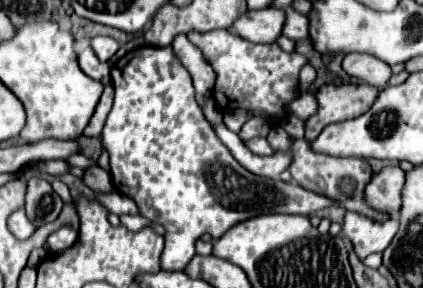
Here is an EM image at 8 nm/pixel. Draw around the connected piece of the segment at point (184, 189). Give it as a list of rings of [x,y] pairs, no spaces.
[[[142,45],[124,57],[128,59],[116,61],[110,71],[116,95],[114,95],[112,111],[102,131],[102,145],[110,155],[110,173],[112,173],[114,189],[134,199],[142,217],[166,229],[162,269],[182,271],[188,264],[188,259],[194,257],[196,239],[202,237],[204,233],[210,233],[214,239],[218,239],[232,225],[246,221],[250,217],[258,217],[266,213],[310,215],[328,205],[334,205],[334,201],[326,199],[324,195],[306,191],[296,183],[260,179],[258,175],[252,175],[250,171],[240,167],[240,163],[232,157],[232,153],[220,143],[220,139],[216,139],[214,129],[210,127],[210,123],[206,121],[202,109],[194,99],[190,73],[172,53],[170,45],[168,47]]]

